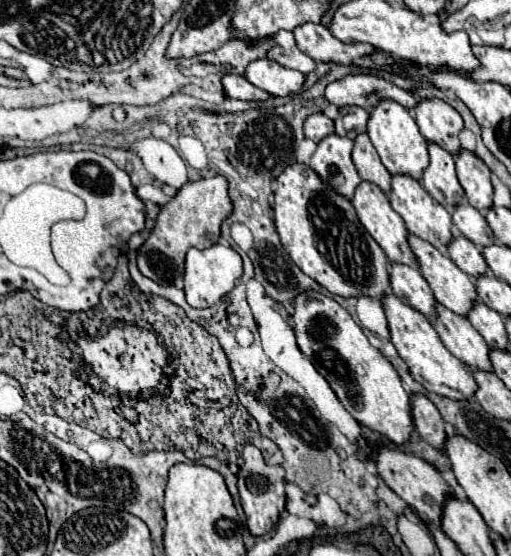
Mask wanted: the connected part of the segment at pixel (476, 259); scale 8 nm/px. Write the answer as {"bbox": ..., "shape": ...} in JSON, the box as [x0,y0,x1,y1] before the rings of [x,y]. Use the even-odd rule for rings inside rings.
{"bbox":[447,235,489,277],"shape":[[[463,235],[455,237],[451,241],[451,245],[447,247],[447,255],[451,257],[451,261],[469,277],[483,277],[489,267],[485,257],[481,255],[481,249],[477,249],[469,239],[465,239]]]}

